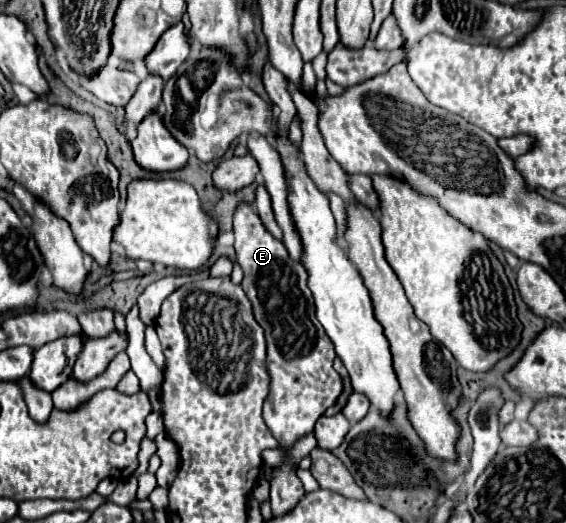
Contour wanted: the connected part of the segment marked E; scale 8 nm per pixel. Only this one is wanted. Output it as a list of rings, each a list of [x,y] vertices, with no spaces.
[[[240,202],[234,212],[234,250],[236,250],[236,262],[244,270],[242,290],[246,290],[246,296],[252,302],[254,318],[262,326],[266,336],[266,370],[270,374],[270,394],[264,400],[264,422],[270,428],[272,436],[278,440],[278,450],[288,452],[298,440],[308,436],[314,430],[316,420],[326,412],[326,408],[334,406],[338,396],[342,394],[342,378],[332,368],[332,360],[336,358],[334,344],[330,342],[328,334],[324,332],[322,324],[316,318],[314,298],[308,288],[308,274],[306,268],[298,262],[294,262],[288,256],[286,246],[282,240],[274,238],[258,218],[254,210],[254,202]]]

